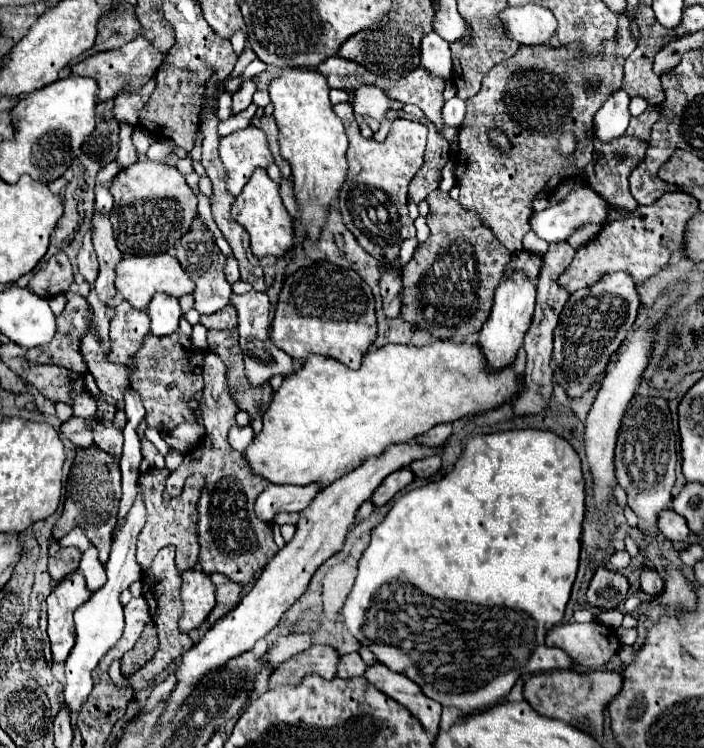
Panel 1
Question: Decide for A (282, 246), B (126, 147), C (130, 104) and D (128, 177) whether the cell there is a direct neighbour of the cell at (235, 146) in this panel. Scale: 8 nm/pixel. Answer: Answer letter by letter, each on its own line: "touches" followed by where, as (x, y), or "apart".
A: touches (248, 178)
B: apart
C: apart
D: apart

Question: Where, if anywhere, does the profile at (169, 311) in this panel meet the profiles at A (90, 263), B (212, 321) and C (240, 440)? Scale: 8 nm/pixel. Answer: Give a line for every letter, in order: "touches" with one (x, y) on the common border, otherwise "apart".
A: apart
B: apart
C: apart

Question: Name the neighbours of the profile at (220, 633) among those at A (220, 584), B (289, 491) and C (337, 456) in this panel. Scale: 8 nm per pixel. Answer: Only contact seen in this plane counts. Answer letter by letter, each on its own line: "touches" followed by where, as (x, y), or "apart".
A: touches (226, 613)
B: touches (311, 500)
C: touches (366, 459)

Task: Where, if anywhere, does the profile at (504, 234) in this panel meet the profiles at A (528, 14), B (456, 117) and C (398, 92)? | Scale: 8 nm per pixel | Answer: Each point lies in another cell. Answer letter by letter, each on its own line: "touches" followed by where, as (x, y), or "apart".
A: touches (532, 45)
B: touches (464, 113)
C: touches (457, 140)

